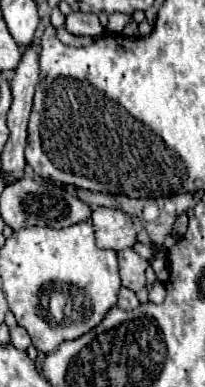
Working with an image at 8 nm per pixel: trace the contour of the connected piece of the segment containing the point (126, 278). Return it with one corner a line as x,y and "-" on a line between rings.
134,249
118,251
118,267
120,267
122,287
128,287
132,291
140,291
146,285
144,271
148,267
148,261
142,259

